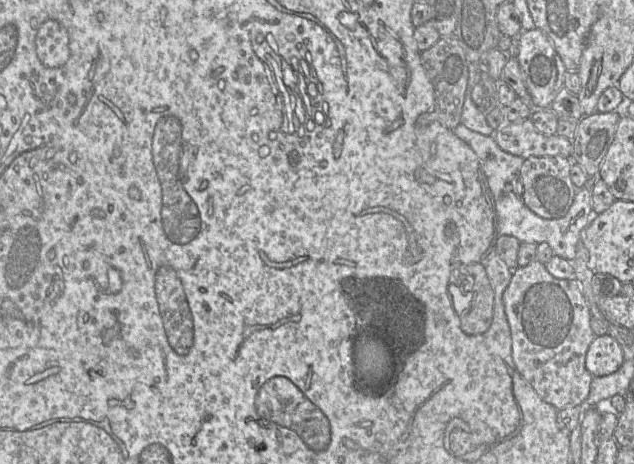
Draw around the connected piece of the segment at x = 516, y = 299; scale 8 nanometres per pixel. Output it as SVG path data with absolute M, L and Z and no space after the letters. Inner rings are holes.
M534 260L513 270L503 302L511 332L512 358L519 373L542 400L557 410L580 406L590 392L593 375L586 369L585 358L596 335L577 280L555 278L543 263Z

